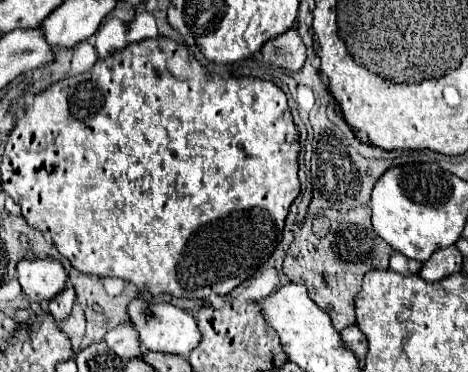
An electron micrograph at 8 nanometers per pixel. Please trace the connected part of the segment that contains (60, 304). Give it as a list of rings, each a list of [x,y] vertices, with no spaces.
[[[71,286],[65,288],[65,292],[59,292],[57,298],[53,298],[53,300],[49,302],[49,312],[51,312],[51,316],[53,316],[57,322],[65,320],[65,318],[71,314],[73,300],[75,300],[75,290],[73,290]]]

